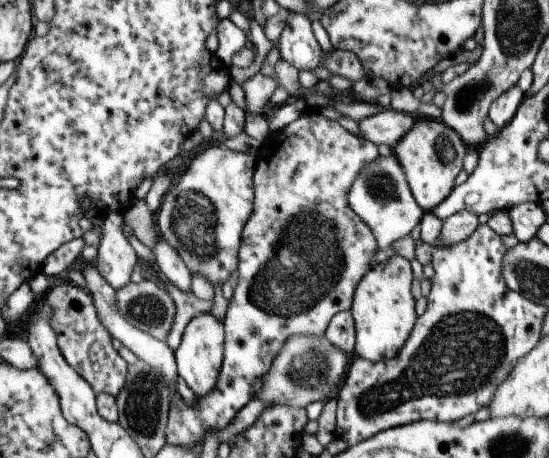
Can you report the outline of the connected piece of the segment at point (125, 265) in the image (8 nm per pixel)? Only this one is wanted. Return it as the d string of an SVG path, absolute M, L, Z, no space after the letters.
M115 209L108 213L99 229L97 256L93 264L100 276L114 289L129 282L129 275L139 263L135 252L121 231L123 215Z

